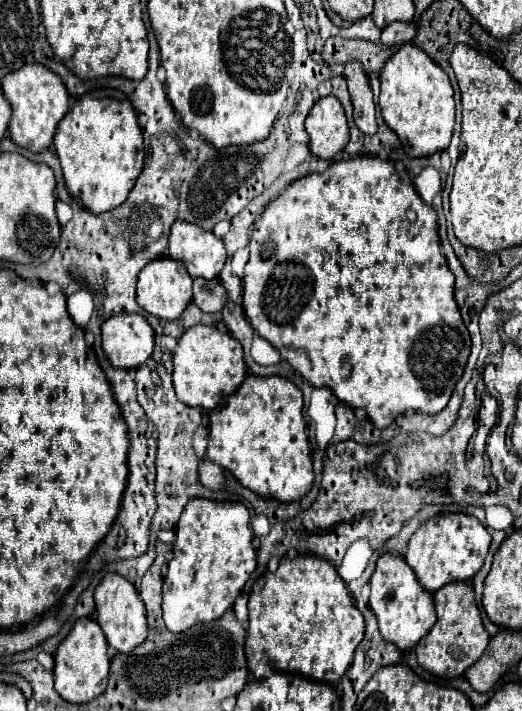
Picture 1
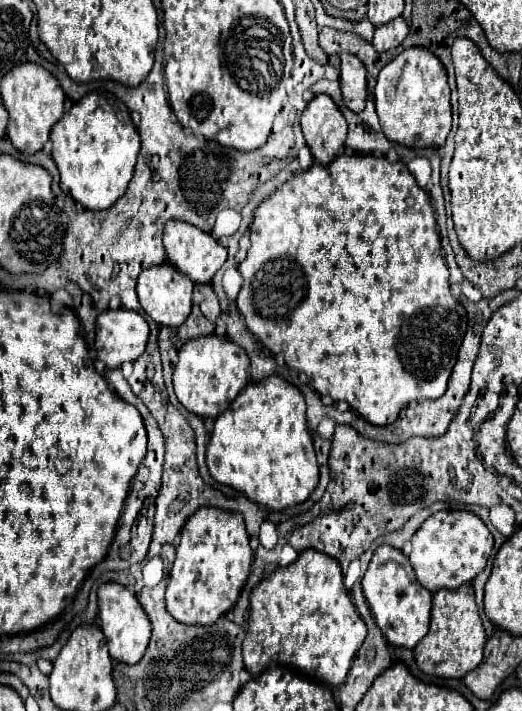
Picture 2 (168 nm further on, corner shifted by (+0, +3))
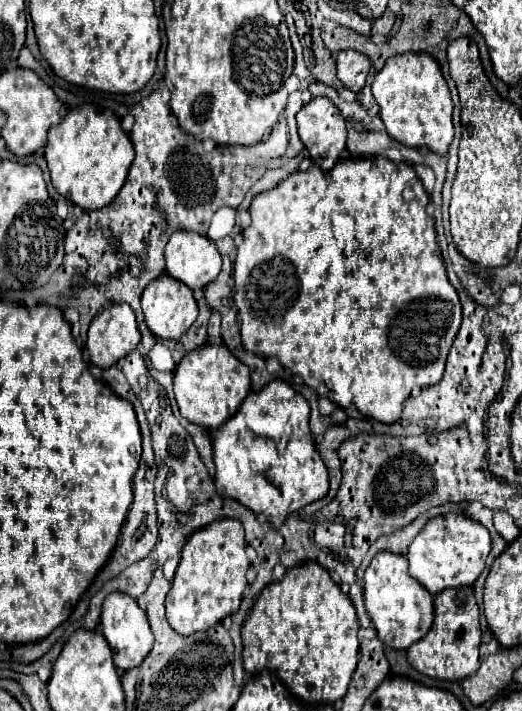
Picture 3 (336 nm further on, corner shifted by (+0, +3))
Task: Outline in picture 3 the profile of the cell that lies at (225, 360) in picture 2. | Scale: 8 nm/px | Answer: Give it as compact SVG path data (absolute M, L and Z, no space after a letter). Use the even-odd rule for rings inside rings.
M203 344L201 348L189 352L177 364L173 382L181 416L209 430L215 430L229 420L251 390L249 368L245 368L245 364L241 364L241 360L237 360L229 348L225 348L225 344Z

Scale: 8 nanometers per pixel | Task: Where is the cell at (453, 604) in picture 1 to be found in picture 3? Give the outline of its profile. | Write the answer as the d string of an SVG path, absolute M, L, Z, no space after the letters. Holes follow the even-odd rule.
M471 586L451 588L435 596L433 628L425 638L409 646L407 660L417 672L425 676L449 682L461 682L479 668L479 644L481 644L479 608L475 602L473 588Z

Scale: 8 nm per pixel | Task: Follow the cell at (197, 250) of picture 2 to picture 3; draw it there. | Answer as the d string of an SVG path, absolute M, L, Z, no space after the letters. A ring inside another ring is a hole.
M179 230L165 248L165 272L191 290L205 288L221 272L221 254L217 246L201 234Z

